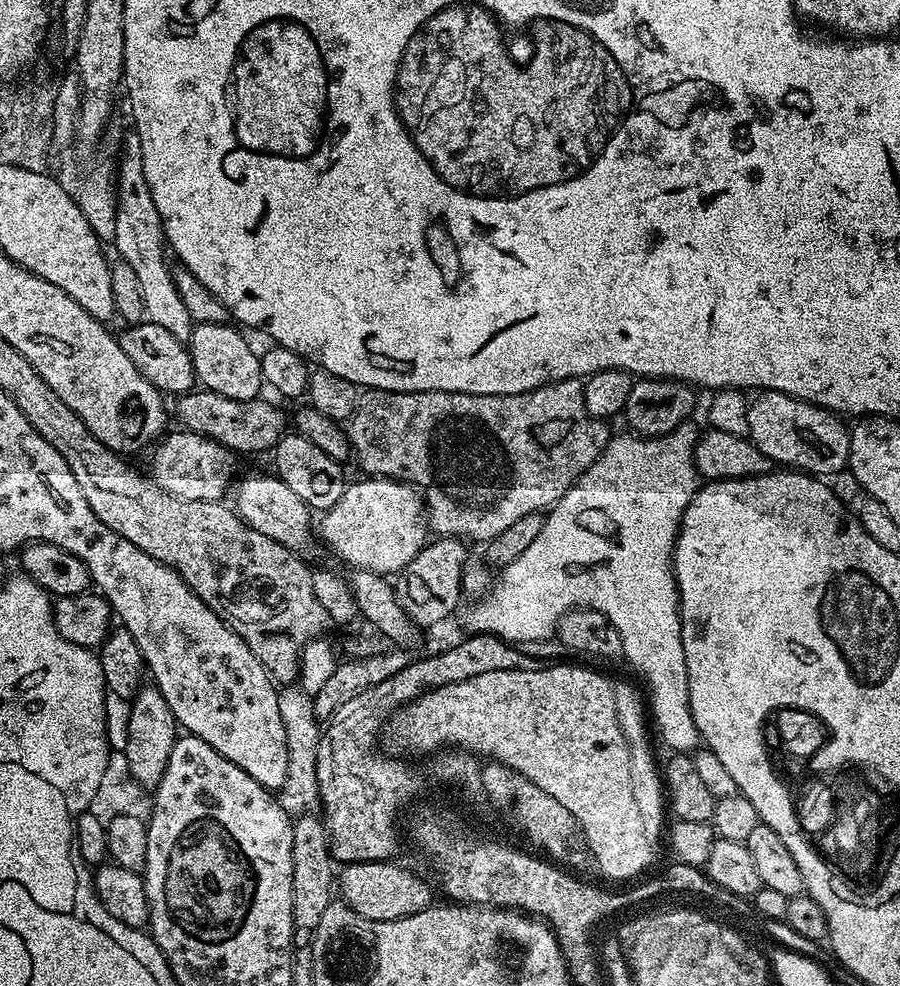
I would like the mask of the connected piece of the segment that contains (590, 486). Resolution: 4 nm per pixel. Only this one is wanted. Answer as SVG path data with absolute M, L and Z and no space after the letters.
M685 422L670 430L664 436L645 439L637 434L627 434L628 436L613 435L608 444L602 450L602 454L589 468L586 469L576 480L570 490L553 504L547 515L544 516L544 525L539 532L538 538L534 538L533 544L519 556L514 558L514 562L503 565L500 581L493 583L475 601L476 604L468 612L468 632L484 633L486 635L497 636L508 642L510 645L518 646L522 642L538 642L539 640L551 640L556 635L556 627L562 617L565 616L571 608L589 608L598 610L618 630L618 638L622 638L622 656L628 659L638 671L644 675L644 680L652 689L649 690L648 696L652 699L652 708L650 704L650 724L660 735L660 740L669 749L672 754L692 754L701 747L702 741L698 734L698 726L694 726L694 718L688 703L690 702L690 682L686 674L686 654L682 646L682 630L680 629L680 593L676 591L676 574L672 567L672 550L676 547L676 536L680 533L680 523L684 517L686 506L694 498L698 487L698 473L696 463L694 462L694 450L698 439L698 431L692 425L692 422Z

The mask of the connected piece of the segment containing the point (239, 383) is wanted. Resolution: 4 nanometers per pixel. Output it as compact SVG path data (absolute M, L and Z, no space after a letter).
M231 323L196 324L186 341L186 347L192 356L197 381L207 391L217 392L226 398L255 400L261 395L260 388L265 387L260 356L248 345L247 338L243 336L245 333L239 327L232 327L236 326Z

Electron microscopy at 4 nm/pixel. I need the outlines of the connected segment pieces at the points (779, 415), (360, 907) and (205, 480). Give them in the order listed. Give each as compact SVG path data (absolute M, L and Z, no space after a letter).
M762 390L755 396L757 397L748 404L747 437L762 454L774 464L820 478L845 471L851 433L837 413L780 391Z
M370 861L367 864L344 864L344 873L338 876L338 892L344 895L341 896L343 903L371 920L397 920L433 907L433 886L416 877L403 863L396 863Z
M187 430L179 431L169 431L151 449L151 452L153 451L151 479L155 480L157 486L162 490L183 500L223 501L233 483L232 460L234 460L234 453L202 434Z

